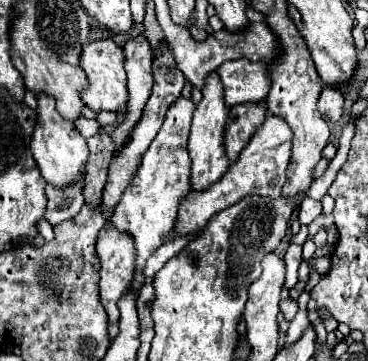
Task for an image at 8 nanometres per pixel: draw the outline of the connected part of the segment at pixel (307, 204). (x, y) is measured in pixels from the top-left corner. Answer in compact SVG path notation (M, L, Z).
M305 198L300 205L298 220L301 224L308 226L322 213L322 205L320 201Z

